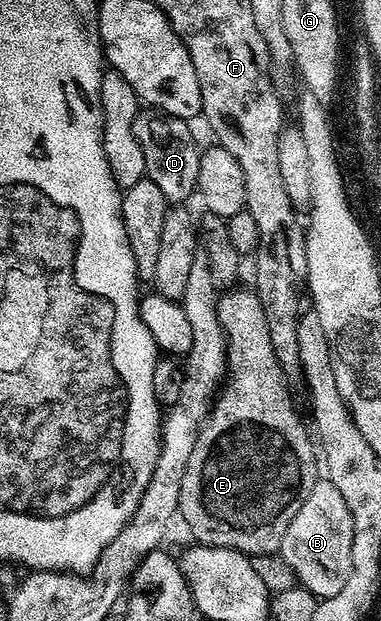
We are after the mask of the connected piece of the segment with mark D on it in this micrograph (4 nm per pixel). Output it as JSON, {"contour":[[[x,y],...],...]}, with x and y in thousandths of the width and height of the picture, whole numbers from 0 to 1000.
{"contour":[[[367,177],[349,196],[349,216],[360,222],[360,235],[370,235],[370,245],[381,248],[383,288],[423,300],[423,312],[433,312],[438,327],[449,332],[491,325],[501,314],[507,317],[514,314],[520,304],[528,238],[512,233],[501,205],[493,195],[415,177]]]}

